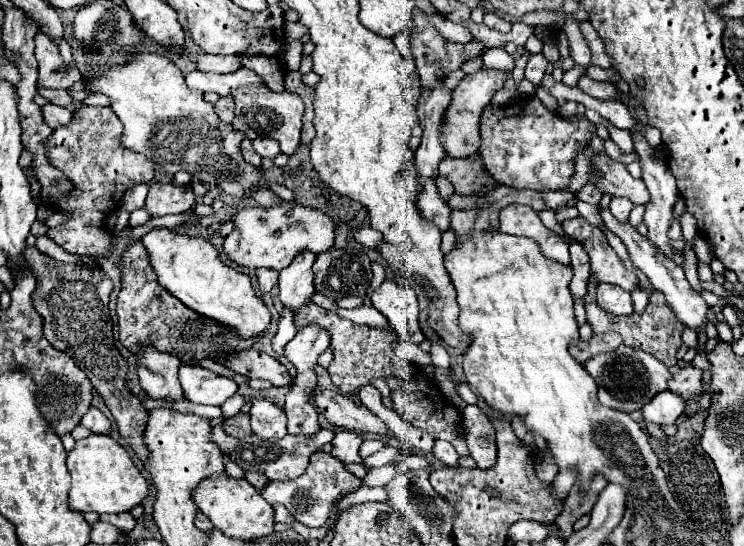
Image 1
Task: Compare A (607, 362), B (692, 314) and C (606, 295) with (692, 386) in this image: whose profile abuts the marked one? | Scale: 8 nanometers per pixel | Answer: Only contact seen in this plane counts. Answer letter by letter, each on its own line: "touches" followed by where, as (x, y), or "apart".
A: touches (669, 378)
B: apart
C: apart

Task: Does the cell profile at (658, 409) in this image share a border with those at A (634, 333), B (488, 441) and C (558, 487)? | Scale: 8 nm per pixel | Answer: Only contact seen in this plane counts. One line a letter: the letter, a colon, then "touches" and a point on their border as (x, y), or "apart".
A: apart
B: apart
C: apart

